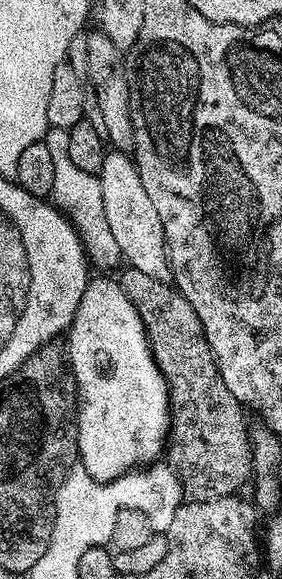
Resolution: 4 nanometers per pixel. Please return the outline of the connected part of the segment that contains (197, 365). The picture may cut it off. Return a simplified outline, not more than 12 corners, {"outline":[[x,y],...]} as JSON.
{"outline":[[175,285],[124,292],[168,381],[166,458],[205,502],[253,477],[246,410]]}

